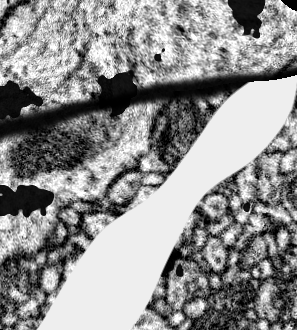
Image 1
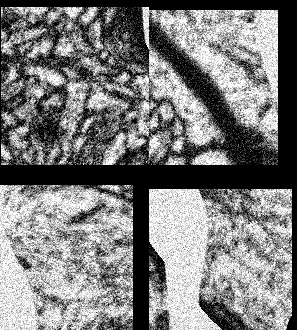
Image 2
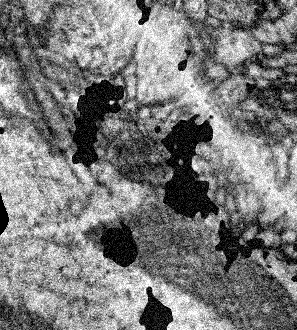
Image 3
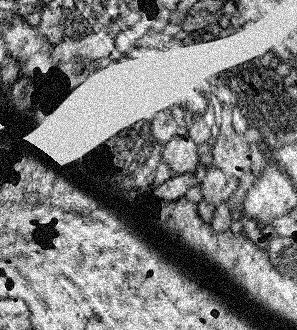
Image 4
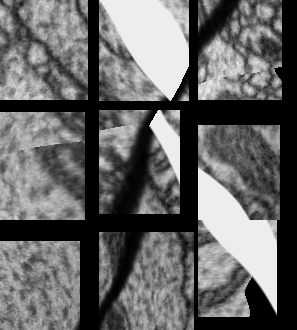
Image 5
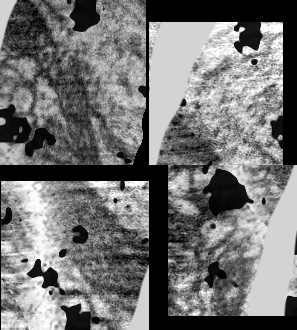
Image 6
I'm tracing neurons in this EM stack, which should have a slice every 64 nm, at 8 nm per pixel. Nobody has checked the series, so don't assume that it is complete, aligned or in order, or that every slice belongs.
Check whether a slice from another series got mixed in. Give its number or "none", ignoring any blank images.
5

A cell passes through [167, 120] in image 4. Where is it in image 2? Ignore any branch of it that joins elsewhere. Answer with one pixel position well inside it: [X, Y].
[92, 33]

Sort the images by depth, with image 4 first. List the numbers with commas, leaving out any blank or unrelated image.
4, 1, 2, 6, 3

